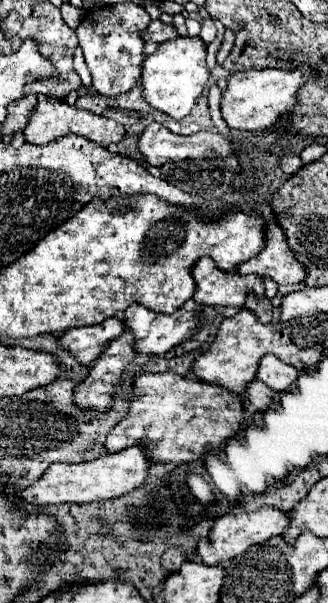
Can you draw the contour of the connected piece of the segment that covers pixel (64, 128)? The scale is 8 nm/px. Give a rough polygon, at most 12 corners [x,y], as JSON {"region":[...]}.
{"region":[[38,94],[24,128],[30,144],[78,134],[110,146],[124,138],[116,120]]}

